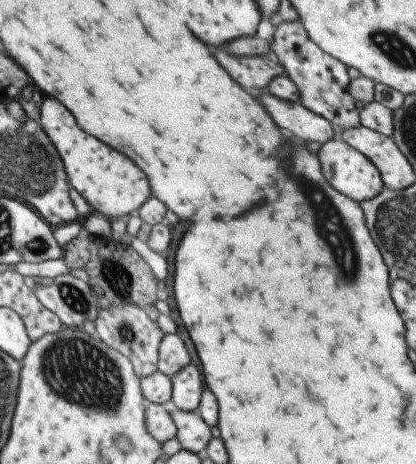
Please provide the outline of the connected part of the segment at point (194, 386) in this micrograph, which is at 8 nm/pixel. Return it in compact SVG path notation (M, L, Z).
M194 364L186 365L172 377L170 405L183 411L196 411L202 402L202 374Z

